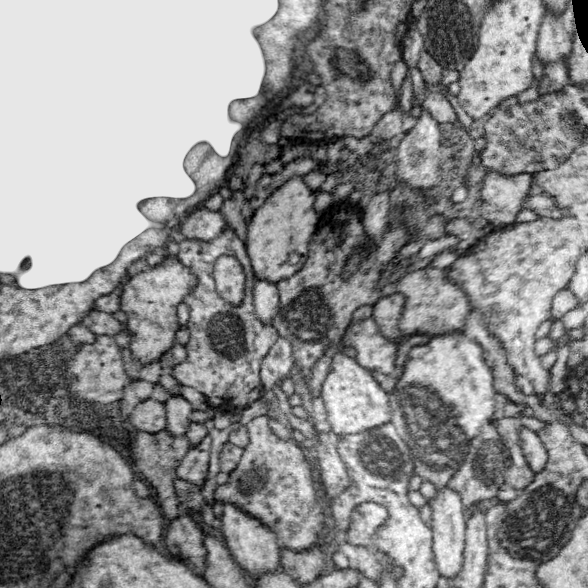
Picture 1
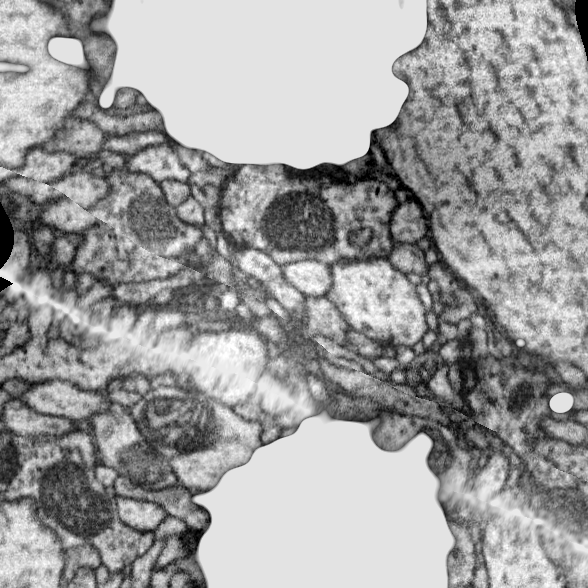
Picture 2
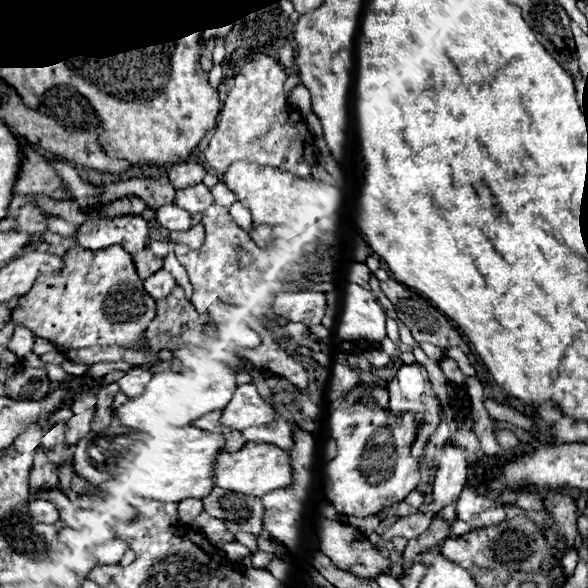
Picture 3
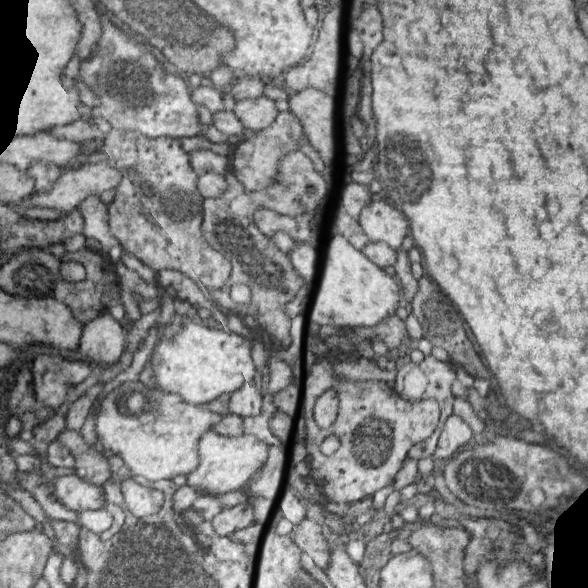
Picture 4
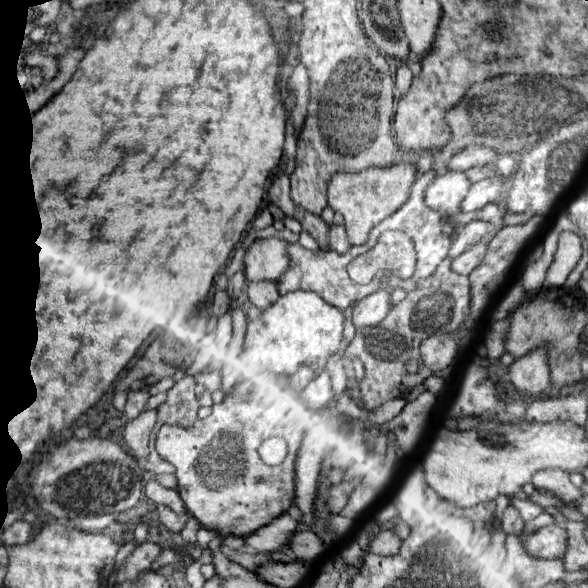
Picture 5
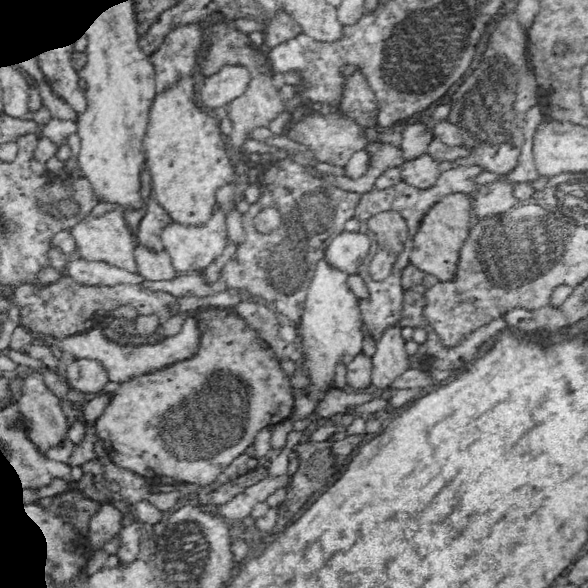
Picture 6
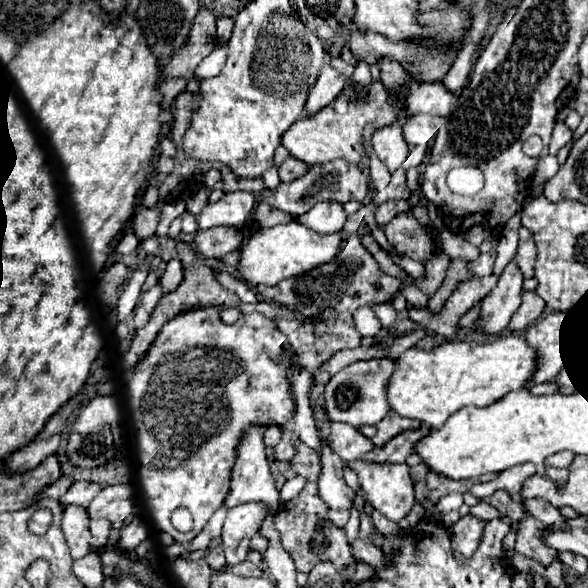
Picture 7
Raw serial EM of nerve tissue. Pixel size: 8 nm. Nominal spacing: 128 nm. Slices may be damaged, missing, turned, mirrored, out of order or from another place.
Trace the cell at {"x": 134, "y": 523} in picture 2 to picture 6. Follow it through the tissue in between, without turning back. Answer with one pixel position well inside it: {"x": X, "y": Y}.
{"x": 16, "y": 102}

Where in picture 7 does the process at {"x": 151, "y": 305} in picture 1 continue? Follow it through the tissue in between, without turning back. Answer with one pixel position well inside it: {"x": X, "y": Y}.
{"x": 336, "y": 133}

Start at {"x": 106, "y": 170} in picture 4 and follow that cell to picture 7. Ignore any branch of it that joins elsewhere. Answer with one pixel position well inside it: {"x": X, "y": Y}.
{"x": 577, "y": 246}

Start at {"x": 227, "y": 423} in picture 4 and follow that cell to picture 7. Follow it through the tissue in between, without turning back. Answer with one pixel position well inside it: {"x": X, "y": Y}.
{"x": 392, "y": 424}

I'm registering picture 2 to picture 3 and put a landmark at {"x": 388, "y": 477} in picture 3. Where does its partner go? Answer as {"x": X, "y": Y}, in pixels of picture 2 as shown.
{"x": 441, "y": 463}

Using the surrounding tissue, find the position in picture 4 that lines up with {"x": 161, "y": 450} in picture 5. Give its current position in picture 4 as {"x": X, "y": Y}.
{"x": 428, "y": 431}

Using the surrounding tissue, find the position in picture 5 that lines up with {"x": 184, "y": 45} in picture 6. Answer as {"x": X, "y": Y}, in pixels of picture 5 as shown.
{"x": 584, "y": 382}

